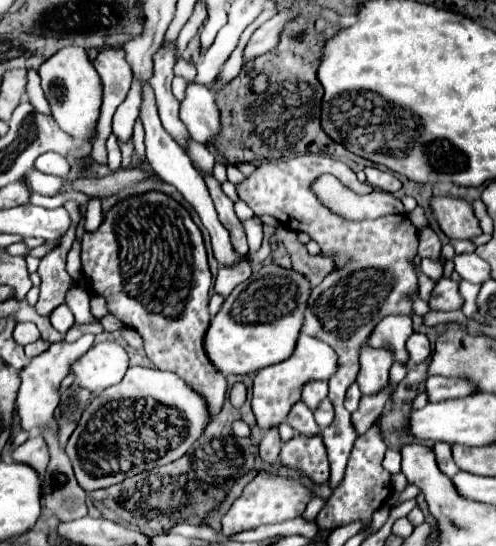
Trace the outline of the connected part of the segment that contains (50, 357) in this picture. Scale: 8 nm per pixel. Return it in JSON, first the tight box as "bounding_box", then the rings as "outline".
{"bounding_box":[17,334,95,432],"outline":[[[85,334],[83,338],[79,338],[77,342],[73,344],[67,344],[67,342],[55,342],[51,344],[51,348],[47,352],[43,352],[41,356],[33,358],[31,364],[27,368],[23,368],[19,372],[21,376],[21,388],[19,388],[19,396],[17,396],[17,414],[21,418],[21,428],[25,432],[31,432],[31,430],[37,430],[37,428],[55,428],[55,408],[59,404],[59,388],[61,388],[61,380],[69,374],[69,368],[71,364],[81,356],[85,354],[95,342],[95,336],[93,334]]]}

